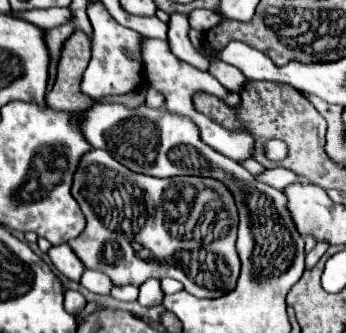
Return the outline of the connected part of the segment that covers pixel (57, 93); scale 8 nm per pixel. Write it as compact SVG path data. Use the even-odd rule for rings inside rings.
M76 31L62 49L54 89L46 95L48 105L52 105L58 111L86 109L88 105L92 105L92 99L86 99L80 93L80 81L88 61L90 61L90 39L82 31Z

